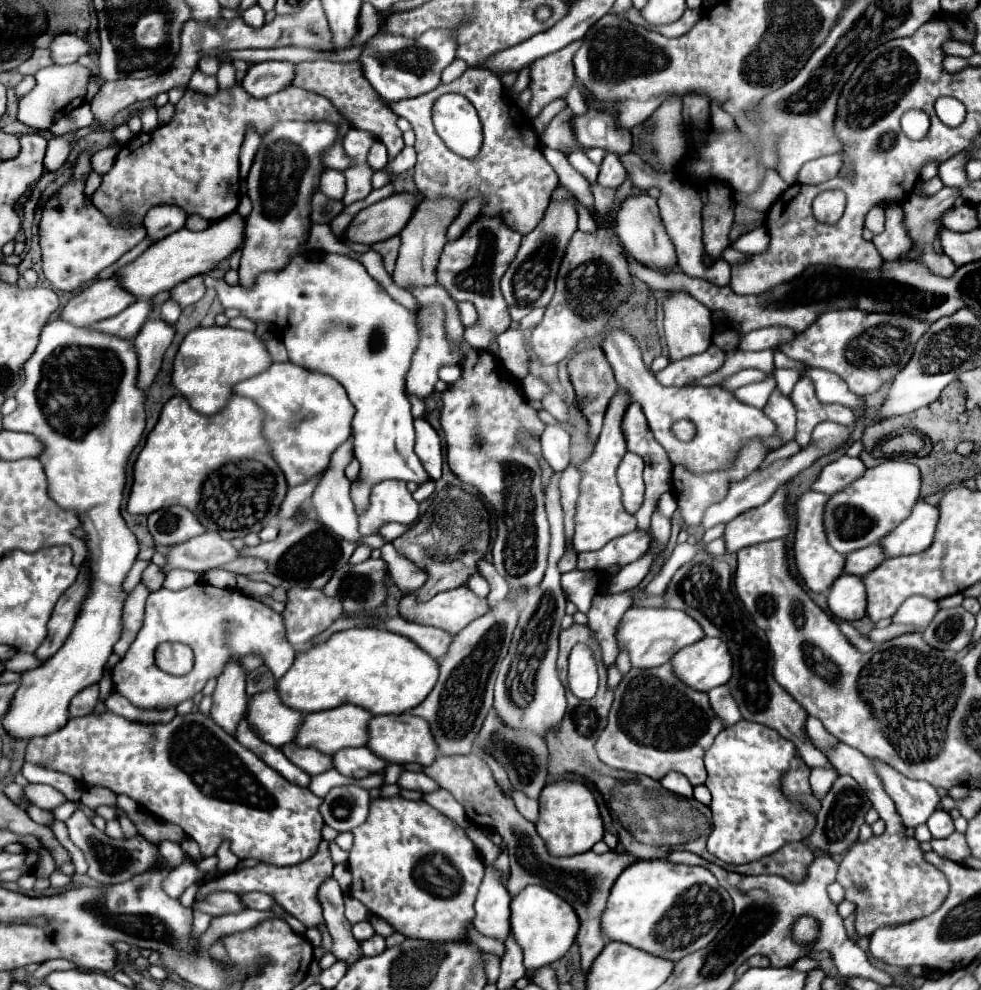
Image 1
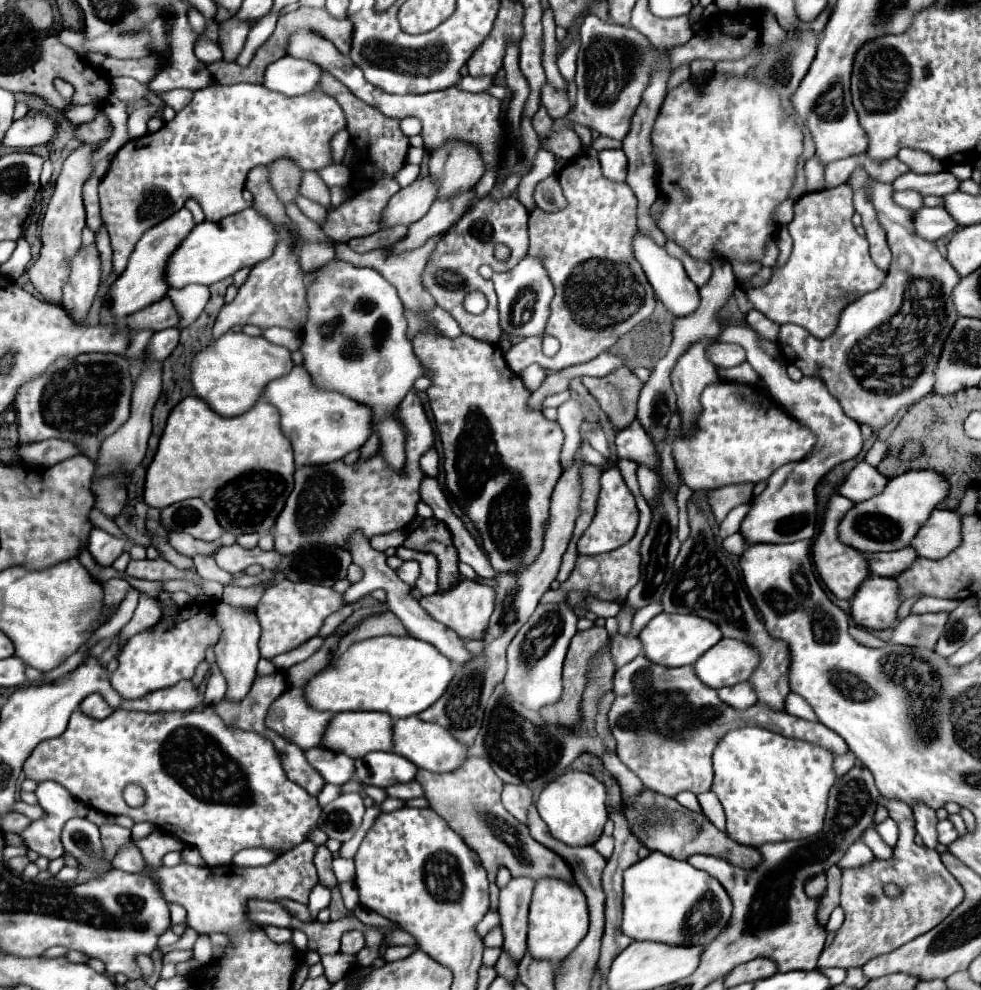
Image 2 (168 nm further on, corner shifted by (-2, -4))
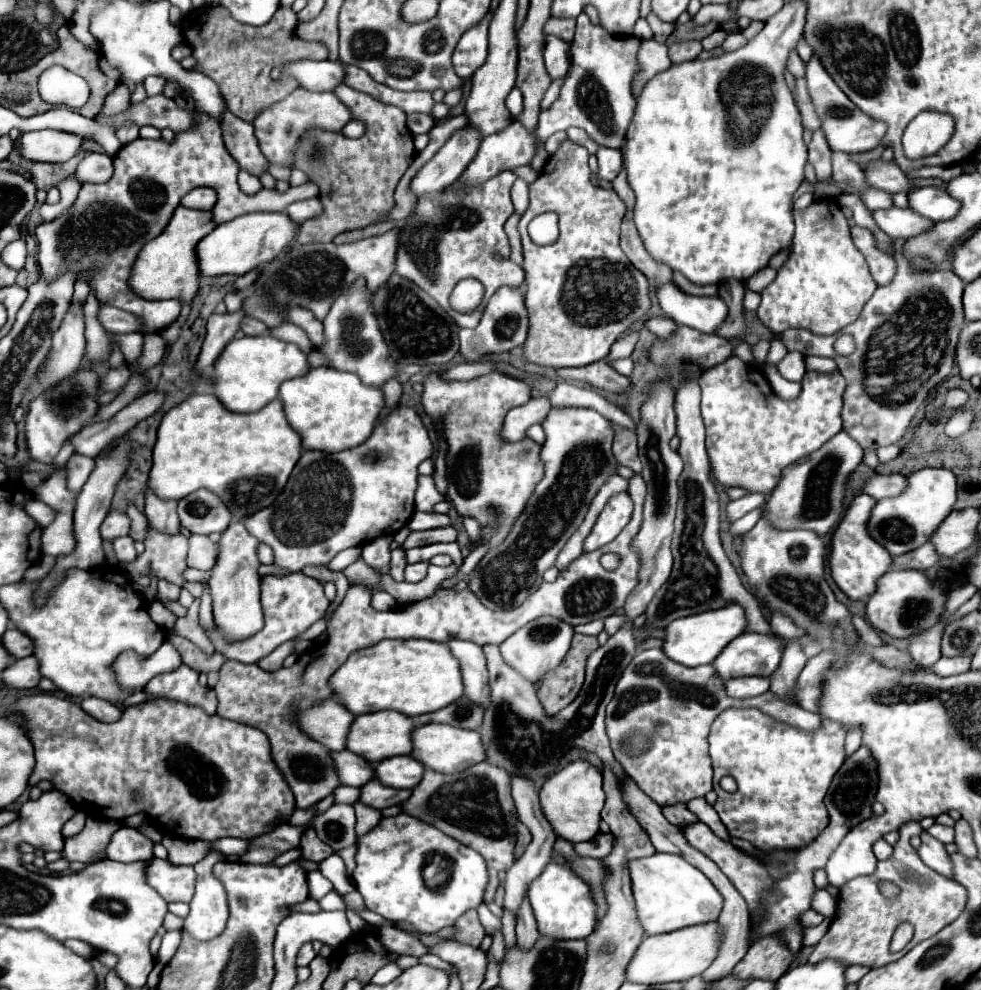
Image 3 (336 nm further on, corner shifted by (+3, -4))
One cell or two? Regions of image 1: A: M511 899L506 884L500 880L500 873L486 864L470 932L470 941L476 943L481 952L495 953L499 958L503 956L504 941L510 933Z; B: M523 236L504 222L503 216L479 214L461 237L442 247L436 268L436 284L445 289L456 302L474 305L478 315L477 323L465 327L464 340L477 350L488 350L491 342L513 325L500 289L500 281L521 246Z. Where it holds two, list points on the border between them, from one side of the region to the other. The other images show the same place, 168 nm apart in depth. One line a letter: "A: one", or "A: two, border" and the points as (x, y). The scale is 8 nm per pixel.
A: two, border (472, 927), (487, 937), (495, 937), (503, 942)
B: one

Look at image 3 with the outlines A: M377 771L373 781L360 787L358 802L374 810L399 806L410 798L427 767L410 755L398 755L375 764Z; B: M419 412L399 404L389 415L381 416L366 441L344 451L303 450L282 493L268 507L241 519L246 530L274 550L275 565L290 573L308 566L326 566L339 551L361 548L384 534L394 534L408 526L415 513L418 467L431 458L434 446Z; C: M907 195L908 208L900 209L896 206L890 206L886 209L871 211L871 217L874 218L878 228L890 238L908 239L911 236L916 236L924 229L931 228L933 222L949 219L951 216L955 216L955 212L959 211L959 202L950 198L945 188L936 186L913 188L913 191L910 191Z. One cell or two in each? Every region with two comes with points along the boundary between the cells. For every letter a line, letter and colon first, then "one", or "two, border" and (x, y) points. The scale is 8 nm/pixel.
A: two, border (375, 778), (387, 786), (394, 786), (400, 789), (409, 788), (411, 790)
B: one
C: two, border (908, 208), (923, 217), (927, 217), (932, 222)

